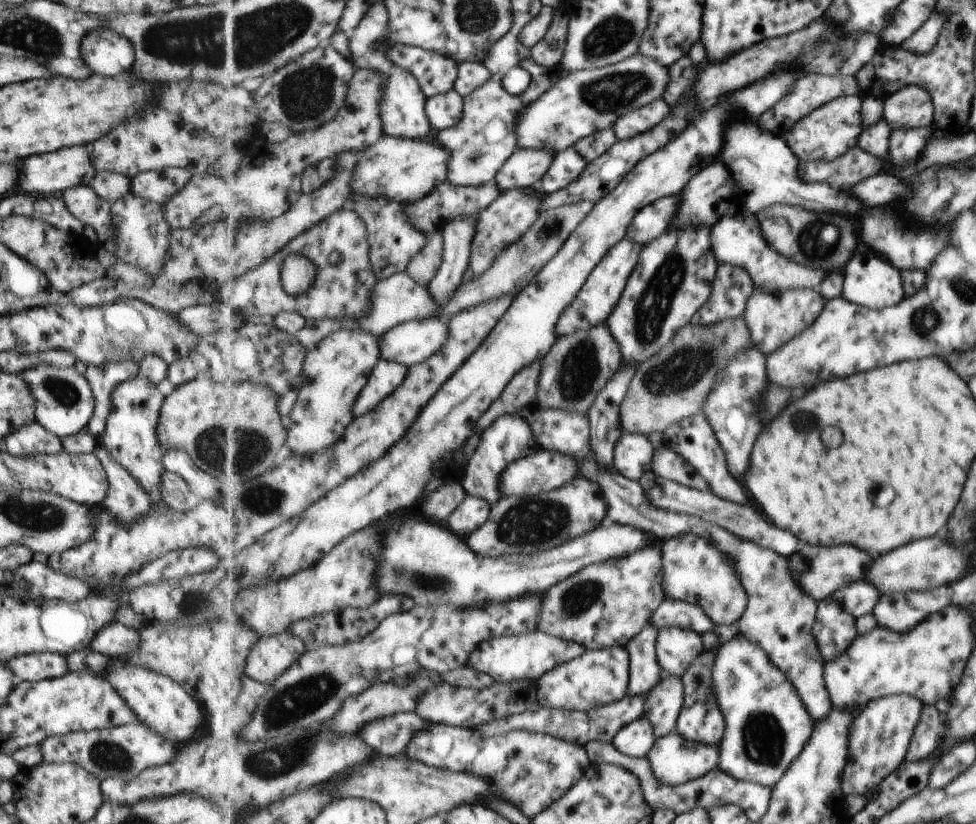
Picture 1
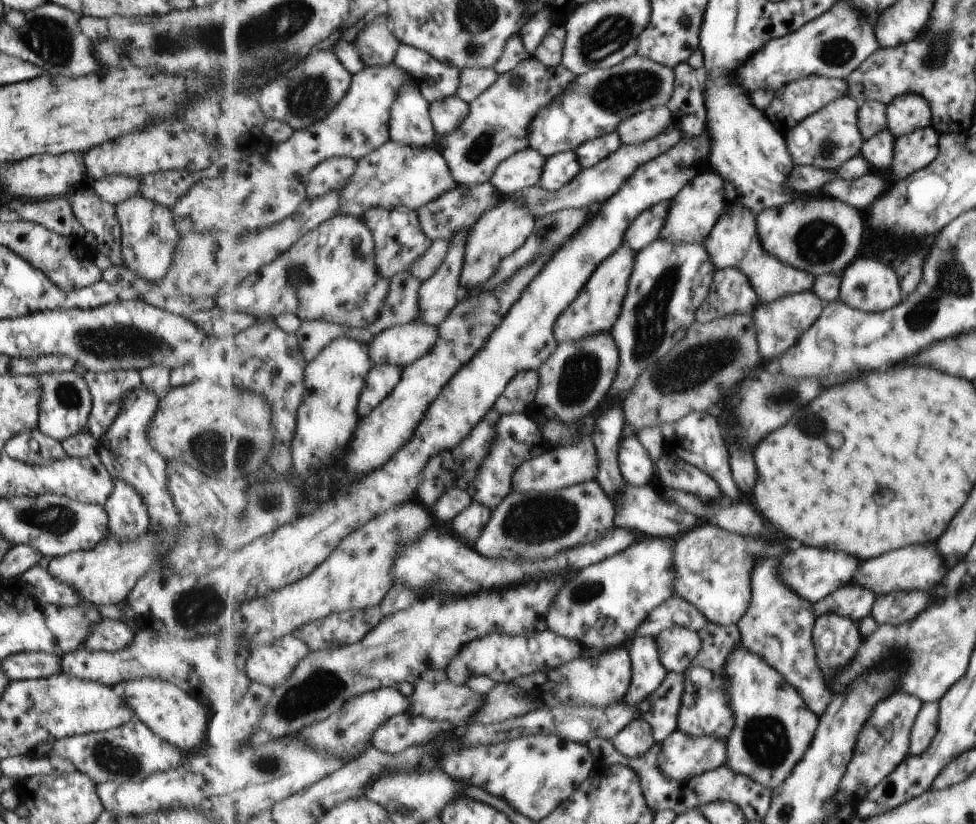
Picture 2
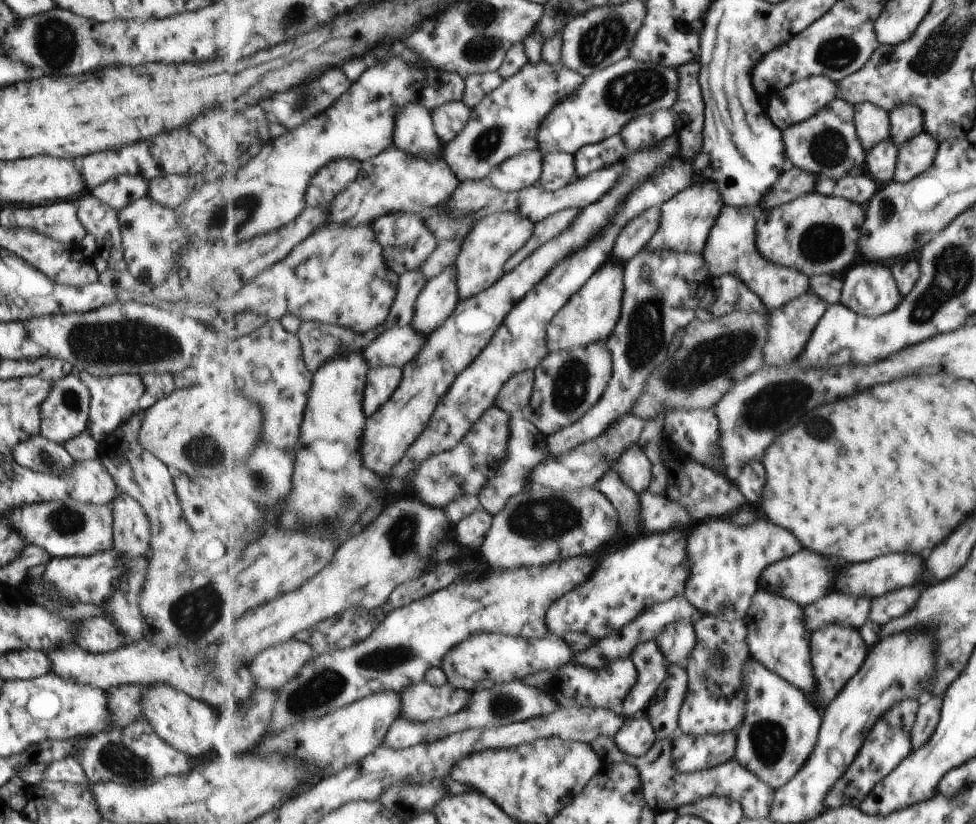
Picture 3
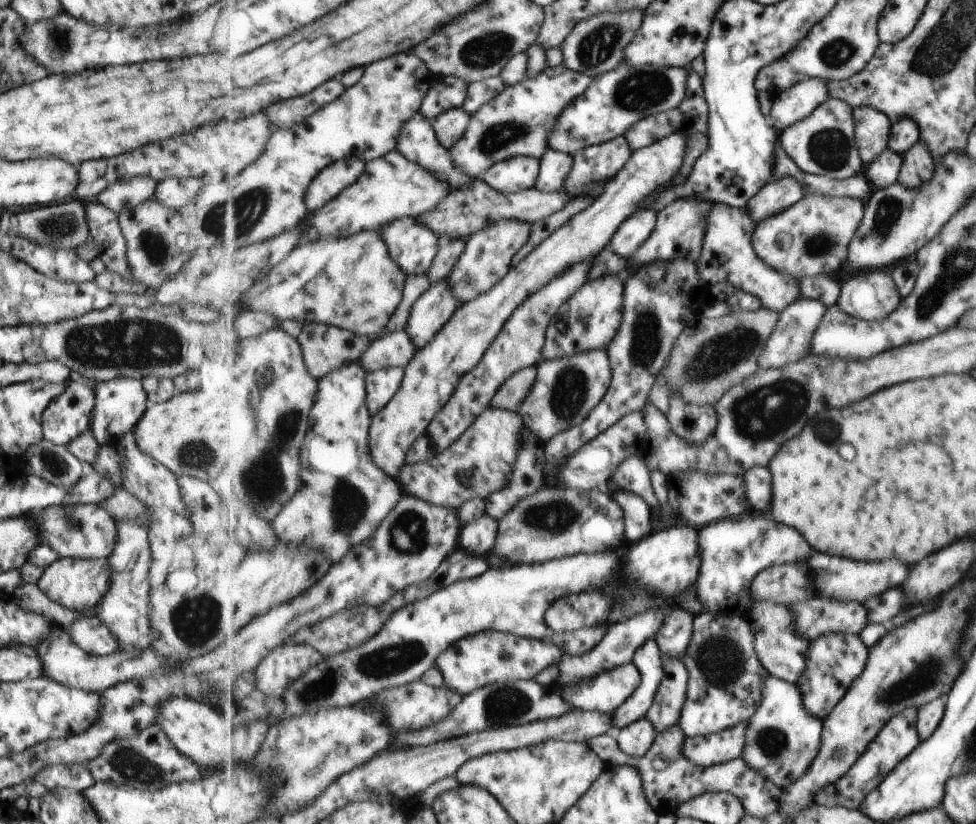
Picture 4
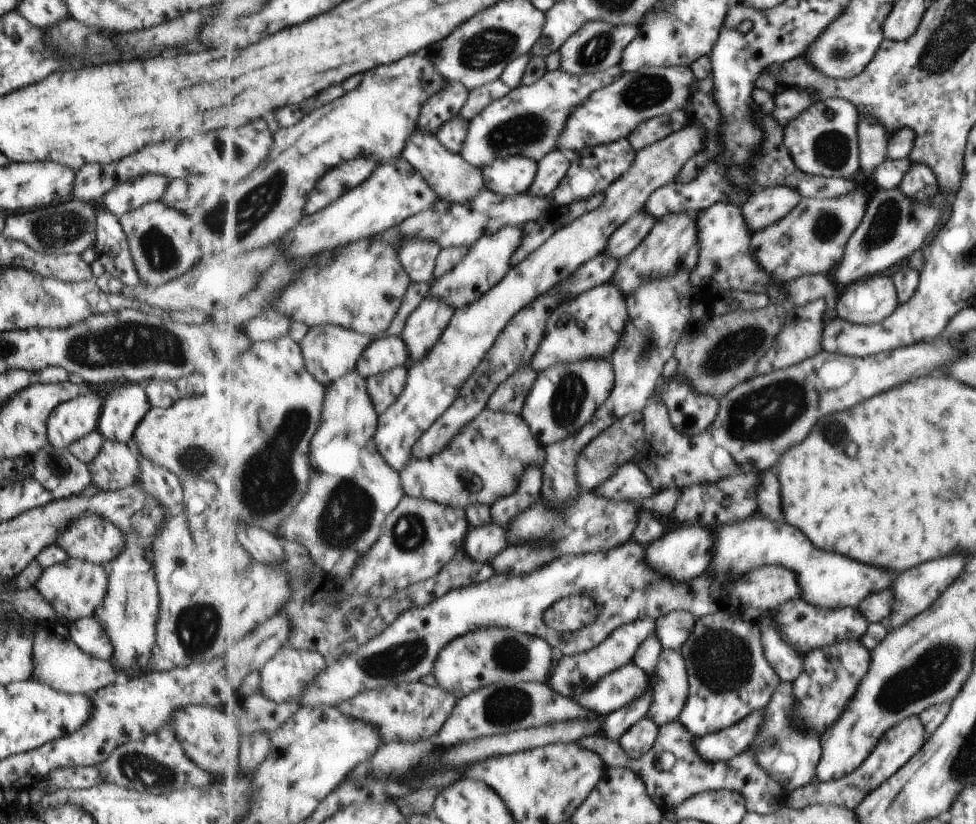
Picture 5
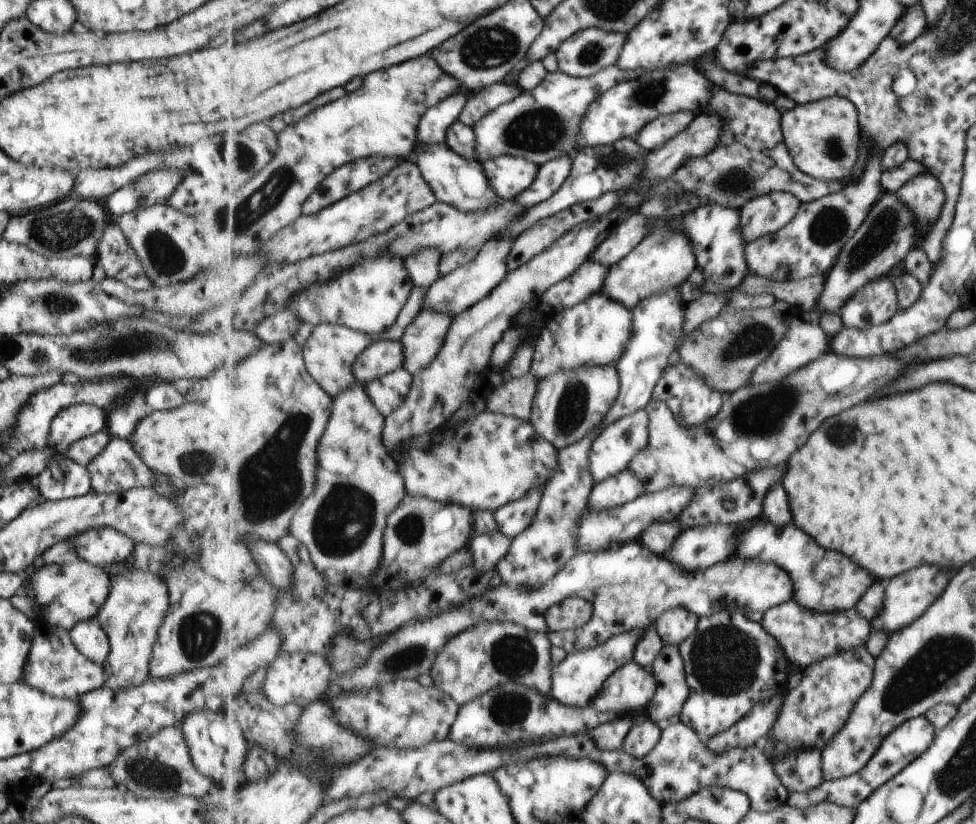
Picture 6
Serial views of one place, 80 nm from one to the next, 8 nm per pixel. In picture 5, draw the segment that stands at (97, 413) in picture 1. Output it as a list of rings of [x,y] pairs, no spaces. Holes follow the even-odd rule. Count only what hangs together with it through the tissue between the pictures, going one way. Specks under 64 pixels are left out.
[[[137,383],[117,386],[102,400],[97,432],[105,439],[128,444],[143,415],[150,409],[144,388]]]

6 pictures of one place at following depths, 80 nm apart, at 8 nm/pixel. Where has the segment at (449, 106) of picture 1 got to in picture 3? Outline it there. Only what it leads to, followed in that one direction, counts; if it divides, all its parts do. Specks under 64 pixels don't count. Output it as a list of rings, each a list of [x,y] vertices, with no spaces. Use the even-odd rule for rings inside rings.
[[[464,101],[444,104],[432,112],[437,134],[446,145],[455,140],[472,119],[472,108]]]

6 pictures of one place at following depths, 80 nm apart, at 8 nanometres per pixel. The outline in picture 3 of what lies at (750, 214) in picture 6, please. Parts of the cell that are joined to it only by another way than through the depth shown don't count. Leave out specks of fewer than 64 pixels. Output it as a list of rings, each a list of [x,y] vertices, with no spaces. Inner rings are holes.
[[[790,166],[777,182],[772,186],[762,200],[762,206],[757,206],[757,211],[769,210],[787,204],[792,200],[803,197],[816,190],[819,176],[801,170],[799,167]]]

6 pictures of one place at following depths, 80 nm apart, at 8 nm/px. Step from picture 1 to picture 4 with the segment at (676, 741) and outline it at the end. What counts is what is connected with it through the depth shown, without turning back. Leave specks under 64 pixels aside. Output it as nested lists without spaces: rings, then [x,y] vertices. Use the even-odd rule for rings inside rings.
[[[750,720],[710,735],[687,737],[681,743],[683,752],[701,766],[726,763],[744,753],[746,732]]]

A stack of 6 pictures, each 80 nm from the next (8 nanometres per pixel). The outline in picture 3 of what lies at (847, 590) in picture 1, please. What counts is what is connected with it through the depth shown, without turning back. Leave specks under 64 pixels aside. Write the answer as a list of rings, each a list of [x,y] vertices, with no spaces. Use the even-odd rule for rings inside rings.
[[[837,590],[804,606],[807,628],[814,633],[822,624],[838,623],[843,627],[860,628],[870,619],[872,600],[854,597]]]

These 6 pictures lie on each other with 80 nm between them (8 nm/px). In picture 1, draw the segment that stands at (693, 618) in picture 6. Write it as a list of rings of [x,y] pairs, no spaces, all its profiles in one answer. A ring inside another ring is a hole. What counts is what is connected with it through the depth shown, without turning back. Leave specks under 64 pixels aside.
[[[663,627],[658,632],[656,649],[665,673],[683,678],[704,651],[704,639],[693,629]]]

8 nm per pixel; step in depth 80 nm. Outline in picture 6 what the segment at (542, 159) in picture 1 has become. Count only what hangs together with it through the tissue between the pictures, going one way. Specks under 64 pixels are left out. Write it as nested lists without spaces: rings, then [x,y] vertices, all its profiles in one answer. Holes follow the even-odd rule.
[[[501,155],[483,162],[491,188],[499,199],[517,198],[532,186],[537,178],[540,165],[525,157]]]

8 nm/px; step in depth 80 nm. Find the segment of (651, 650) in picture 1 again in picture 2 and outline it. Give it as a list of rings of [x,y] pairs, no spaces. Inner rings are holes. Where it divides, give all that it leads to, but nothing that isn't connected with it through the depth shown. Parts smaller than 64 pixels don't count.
[[[647,636],[633,638],[629,649],[632,655],[633,678],[625,702],[637,707],[663,684],[668,670],[662,663],[656,639]]]

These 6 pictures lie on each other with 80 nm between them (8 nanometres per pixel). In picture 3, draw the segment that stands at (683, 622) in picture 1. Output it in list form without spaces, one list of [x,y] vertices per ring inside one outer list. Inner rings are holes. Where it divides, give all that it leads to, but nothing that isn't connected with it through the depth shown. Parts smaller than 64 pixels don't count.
[[[684,594],[676,596],[664,603],[657,603],[651,608],[645,609],[630,624],[626,624],[623,628],[603,637],[597,645],[593,644],[588,651],[582,652],[580,655],[574,655],[569,664],[579,665],[594,671],[603,671],[604,668],[609,668],[611,663],[615,663],[617,659],[631,657],[639,644],[645,641],[655,641],[660,632],[663,632],[668,627],[668,624],[678,620],[688,620],[695,625],[703,617],[704,614],[698,608],[695,608]]]

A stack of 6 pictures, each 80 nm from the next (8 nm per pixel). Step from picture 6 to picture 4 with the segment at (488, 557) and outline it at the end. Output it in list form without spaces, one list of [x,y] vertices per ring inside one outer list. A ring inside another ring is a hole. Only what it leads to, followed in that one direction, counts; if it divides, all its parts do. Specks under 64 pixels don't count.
[[[487,514],[471,524],[463,526],[459,540],[460,548],[474,557],[486,557],[494,552],[500,521]]]

